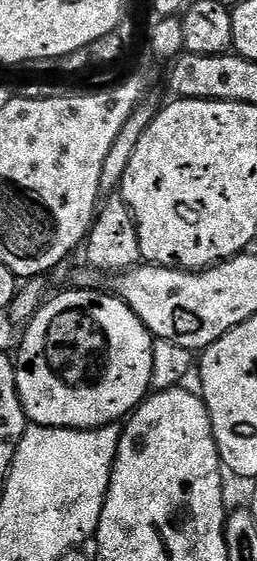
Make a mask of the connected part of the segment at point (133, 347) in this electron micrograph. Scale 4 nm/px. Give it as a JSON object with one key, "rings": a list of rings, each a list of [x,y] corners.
{"rings":[[[73,287],[67,288],[67,290],[67,293],[62,293],[59,297],[51,296],[38,308],[33,319],[25,326],[26,334],[22,337],[22,346],[18,349],[18,357],[16,353],[16,387],[26,416],[35,425],[53,429],[102,429],[105,425],[112,425],[129,418],[130,414],[146,400],[151,392],[154,379],[152,351],[156,338],[153,333],[146,330],[146,324],[125,305],[122,298],[113,292],[102,293],[103,291],[98,289],[75,289]]]}

